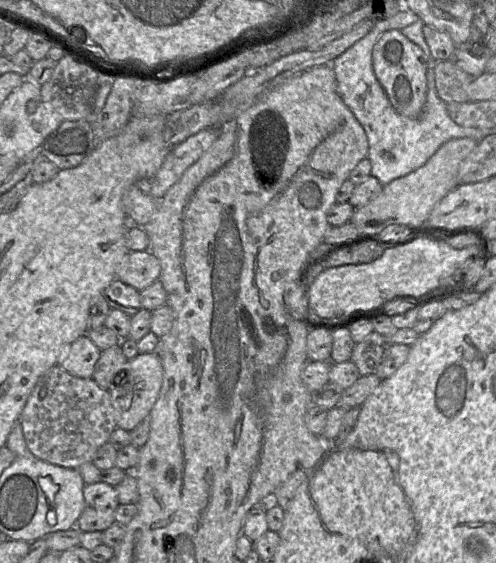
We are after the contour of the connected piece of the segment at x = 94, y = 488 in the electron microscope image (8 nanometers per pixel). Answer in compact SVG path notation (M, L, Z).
M102 481L85 484L85 508L75 526L81 532L103 532L116 521L115 511L120 505L115 487Z

